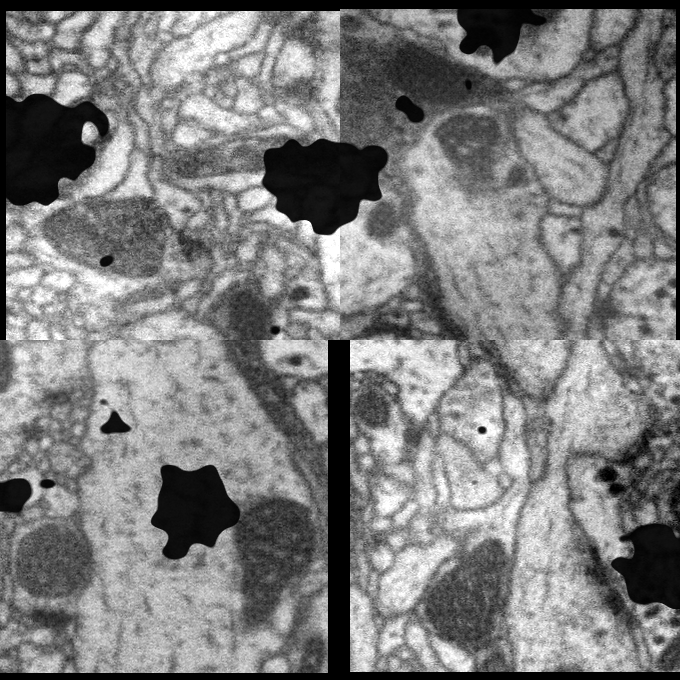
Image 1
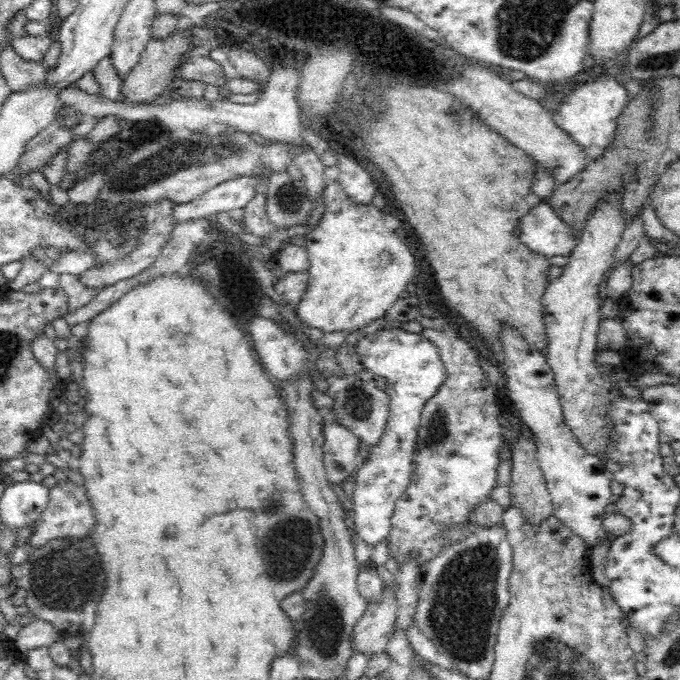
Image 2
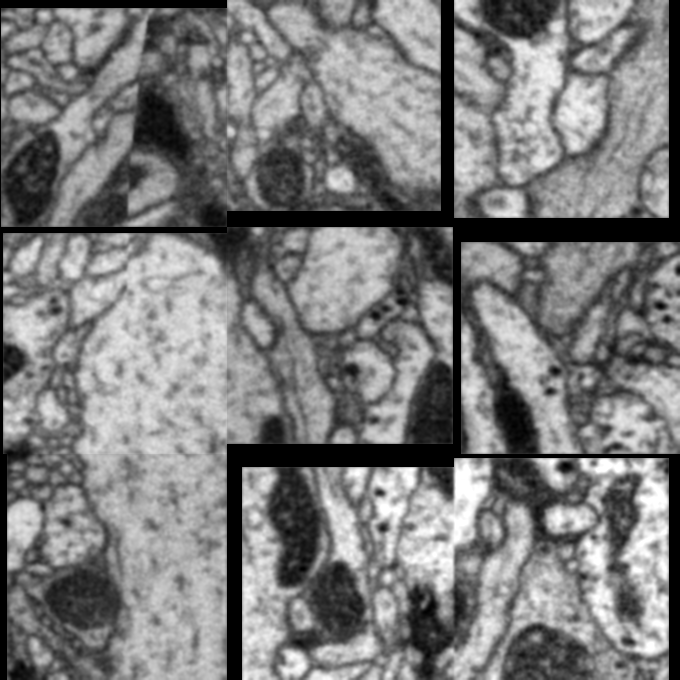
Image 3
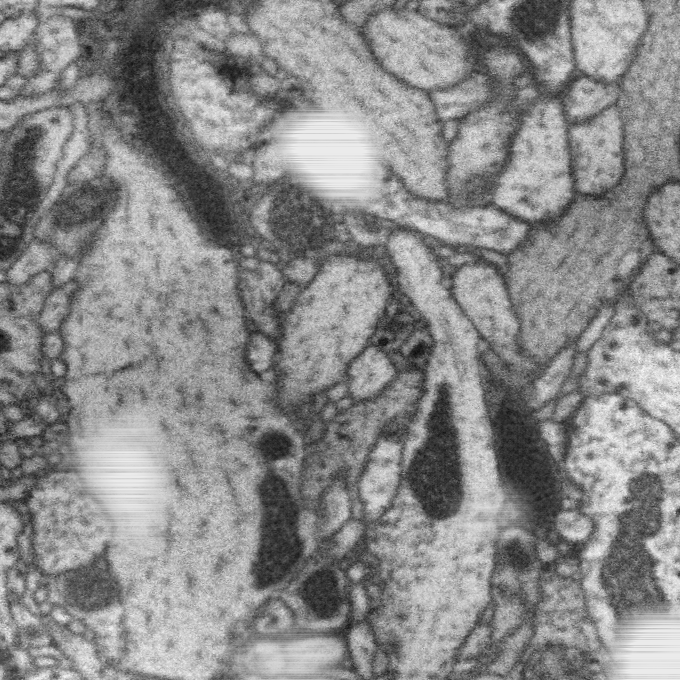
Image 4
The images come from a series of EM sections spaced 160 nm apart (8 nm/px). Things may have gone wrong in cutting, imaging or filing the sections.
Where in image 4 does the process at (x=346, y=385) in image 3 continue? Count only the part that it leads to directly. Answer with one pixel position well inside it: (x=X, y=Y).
(x=372, y=372)

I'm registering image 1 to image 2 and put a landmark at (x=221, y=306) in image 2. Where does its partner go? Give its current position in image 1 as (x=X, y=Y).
(x=227, y=316)

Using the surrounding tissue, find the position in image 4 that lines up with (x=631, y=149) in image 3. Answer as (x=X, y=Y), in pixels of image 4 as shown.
(x=643, y=171)

